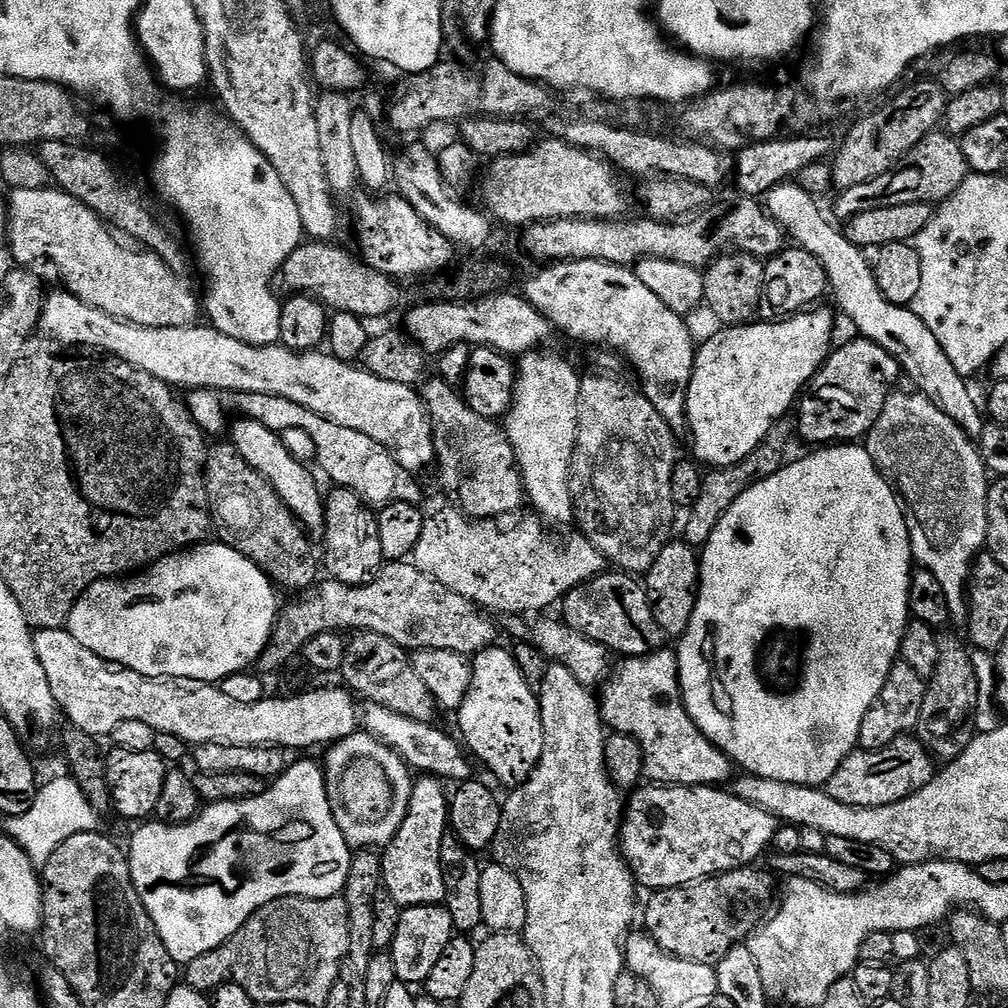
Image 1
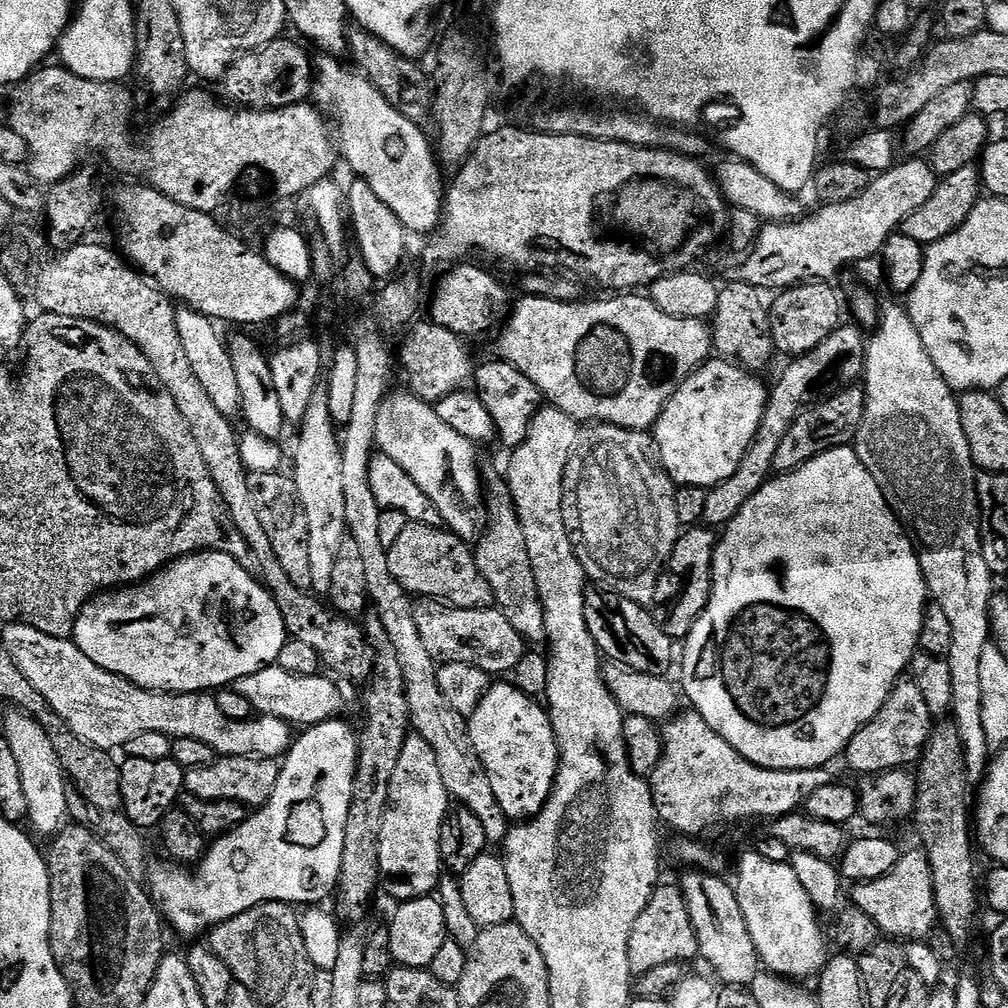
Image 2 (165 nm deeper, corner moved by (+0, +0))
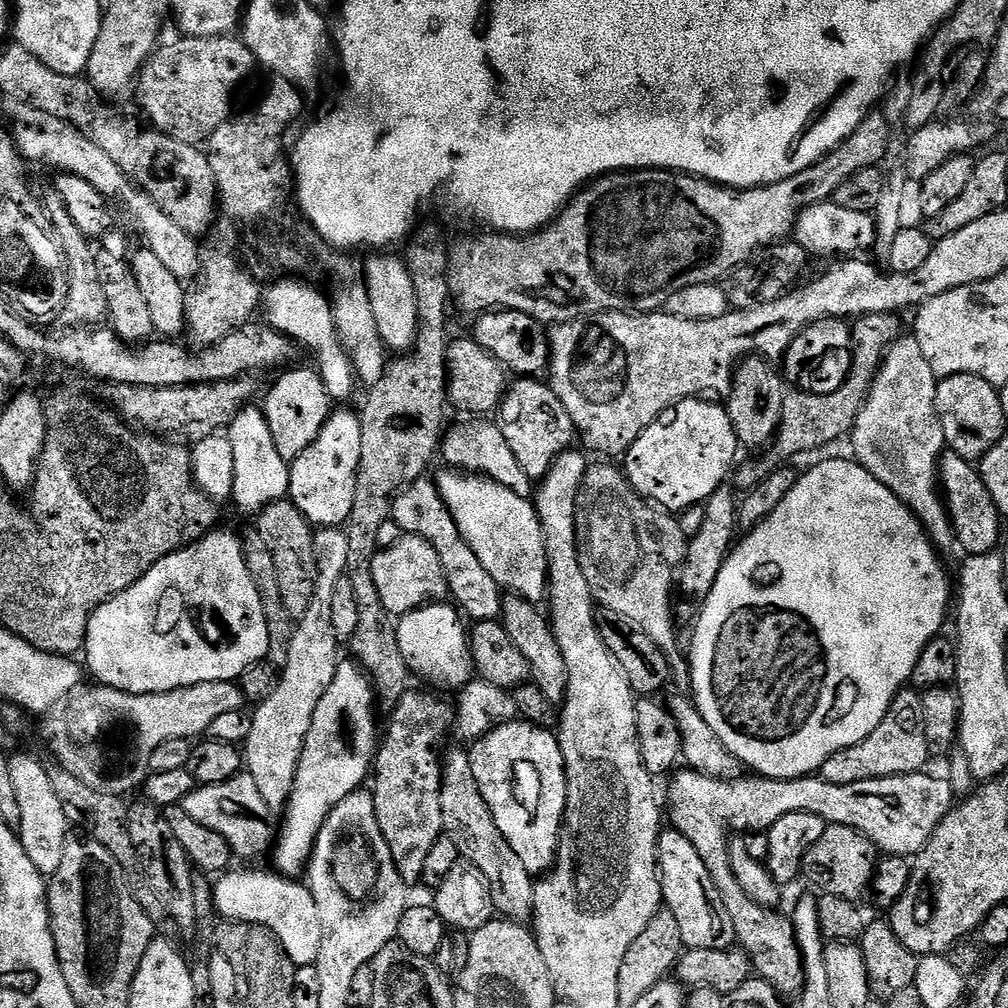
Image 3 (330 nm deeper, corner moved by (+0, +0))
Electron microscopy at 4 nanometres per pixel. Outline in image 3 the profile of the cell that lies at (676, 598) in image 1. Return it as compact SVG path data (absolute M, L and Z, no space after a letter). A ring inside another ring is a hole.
M722 486L714 490L712 497L704 501L706 519L702 521L698 534L694 534L688 540L688 549L684 551L684 563L678 573L678 588L696 602L703 602L710 594L710 590L714 590L714 582L722 566L727 562L728 554L732 551L734 541L737 539L738 496L735 496L737 493L731 487L729 488Z

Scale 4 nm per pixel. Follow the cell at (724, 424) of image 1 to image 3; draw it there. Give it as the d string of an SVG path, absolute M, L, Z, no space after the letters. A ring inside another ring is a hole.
M715 399L679 400L653 424L646 426L646 430L642 430L639 438L628 447L622 460L622 471L639 496L679 514L685 508L703 504L712 497L714 490L722 487L727 476L729 479L737 463L736 431L728 417L727 407L712 400Z

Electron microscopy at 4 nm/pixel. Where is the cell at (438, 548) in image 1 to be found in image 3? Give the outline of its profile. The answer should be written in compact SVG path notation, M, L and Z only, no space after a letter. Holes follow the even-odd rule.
M401 534L398 542L394 542L394 546L377 551L372 563L372 573L374 586L378 586L378 598L382 598L382 606L393 618L405 616L407 612L423 608L425 604L443 601L449 595L446 574L442 570L442 558L438 558L438 550L434 550L430 542L417 536Z

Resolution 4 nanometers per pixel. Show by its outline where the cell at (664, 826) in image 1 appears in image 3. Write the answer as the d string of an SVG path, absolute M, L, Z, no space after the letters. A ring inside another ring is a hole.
M827 825L814 846L804 856L802 869L803 879L808 879L821 893L830 896L844 896L848 900L863 901L869 895L872 887L872 875L876 873L878 849L876 845L869 844L868 839L858 830Z

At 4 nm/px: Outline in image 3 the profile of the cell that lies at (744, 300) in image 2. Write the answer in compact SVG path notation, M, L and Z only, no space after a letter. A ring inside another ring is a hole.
M755 354L740 361L732 374L732 386L726 393L726 407L736 431L737 441L743 447L745 444L748 448L763 449L773 443L776 433L780 430L785 395L786 381L775 363Z

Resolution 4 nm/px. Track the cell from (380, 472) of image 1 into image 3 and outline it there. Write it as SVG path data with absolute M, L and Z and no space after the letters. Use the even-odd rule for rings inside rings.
M428 479L416 480L396 499L392 507L391 520L398 522L401 533L422 538L426 542L430 542L430 546L434 546L434 550L438 550L438 558L442 558L442 570L446 574L451 599L455 601L459 611L469 621L471 621L470 619L472 622L496 620L499 617L502 603L500 584L494 582L494 578L490 578L486 566L482 566L482 562L478 562L478 554L474 554L474 550L470 550L466 538L462 538L442 494L436 489L436 480Z

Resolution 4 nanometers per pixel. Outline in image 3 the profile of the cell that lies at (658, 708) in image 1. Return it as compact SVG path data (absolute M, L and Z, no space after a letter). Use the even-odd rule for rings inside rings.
M928 770L890 778L870 778L846 786L826 782L818 774L799 776L793 780L775 780L759 774L741 774L735 779L719 780L702 772L683 771L677 771L671 777L672 785L668 788L666 812L667 815L668 812L672 815L671 827L681 832L690 841L690 846L694 846L698 854L702 854L702 863L706 865L706 870L710 870L710 878L714 878L714 886L718 886L718 894L722 894L722 902L730 914L730 922L734 922L736 944L743 948L744 953L750 958L753 973L770 986L774 986L777 993L784 998L799 997L804 984L803 956L799 950L798 939L795 938L795 926L785 913L783 916L775 907L759 905L742 890L741 883L731 869L728 828L737 828L736 832L740 834L758 832L772 828L774 822L778 822L778 818L786 818L786 814L818 814L824 819L825 825L837 824L858 830L868 839L868 843L876 845L883 855L914 858L928 845L936 827L954 806L951 779L944 777L943 780L940 776L931 776L931 771Z

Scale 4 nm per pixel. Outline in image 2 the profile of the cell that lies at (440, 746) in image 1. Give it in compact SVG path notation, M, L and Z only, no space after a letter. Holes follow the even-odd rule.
M269 666L254 674L246 674L246 678L238 678L234 685L242 698L250 701L253 713L262 716L273 716L293 726L311 726L327 720L335 720L344 708L344 696L335 679L327 675L299 676L290 674L278 666Z

